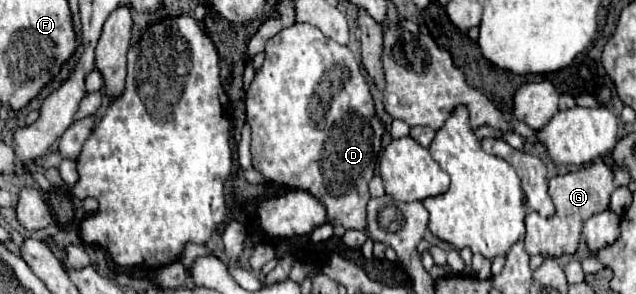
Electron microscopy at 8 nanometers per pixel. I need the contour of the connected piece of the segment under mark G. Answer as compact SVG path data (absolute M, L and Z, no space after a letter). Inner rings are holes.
M593 162L587 168L569 172L565 176L555 176L549 180L549 196L553 198L553 204L557 212L551 218L541 218L539 214L527 214L525 226L527 226L527 236L525 236L525 250L529 254L541 254L541 256L551 256L551 258L561 258L561 256L571 256L575 254L579 240L581 240L581 230L583 222L591 218L593 214L599 214L609 208L609 198L615 190L613 184L613 172L605 162Z

